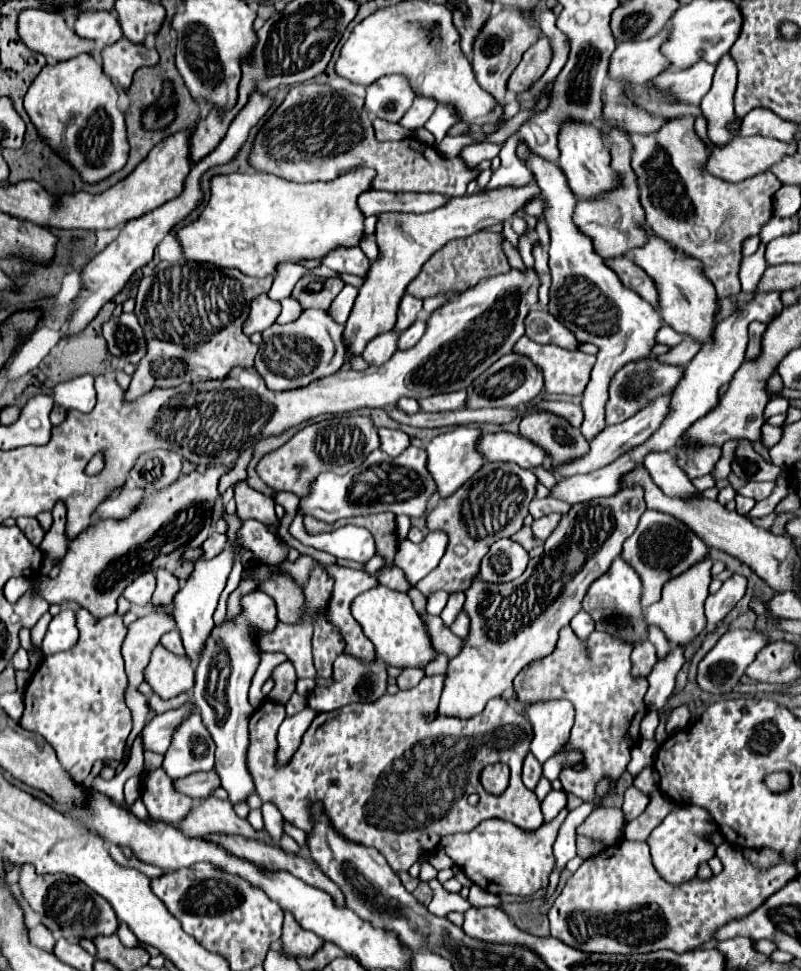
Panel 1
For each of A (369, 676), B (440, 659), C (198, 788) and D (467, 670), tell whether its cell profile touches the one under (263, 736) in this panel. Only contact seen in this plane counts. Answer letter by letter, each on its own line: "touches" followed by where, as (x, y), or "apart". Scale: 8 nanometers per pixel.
A: touches (351, 703)
B: touches (435, 674)
C: apart
D: touches (470, 716)

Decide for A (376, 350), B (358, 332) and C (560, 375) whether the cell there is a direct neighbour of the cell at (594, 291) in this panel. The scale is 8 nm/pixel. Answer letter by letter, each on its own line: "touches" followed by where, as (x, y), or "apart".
A: apart
B: touches (538, 187)
C: touches (589, 375)

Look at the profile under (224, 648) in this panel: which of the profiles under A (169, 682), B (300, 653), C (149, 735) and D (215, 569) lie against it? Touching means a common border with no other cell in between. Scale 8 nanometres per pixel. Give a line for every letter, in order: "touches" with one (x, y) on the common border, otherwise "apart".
A: touches (194, 680)
B: touches (263, 633)
C: touches (194, 703)
D: touches (204, 644)

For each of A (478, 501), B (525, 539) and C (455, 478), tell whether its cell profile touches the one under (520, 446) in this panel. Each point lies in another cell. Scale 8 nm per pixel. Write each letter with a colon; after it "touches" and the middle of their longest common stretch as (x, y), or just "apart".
A: touches (512, 463)
B: apart
C: touches (480, 450)

